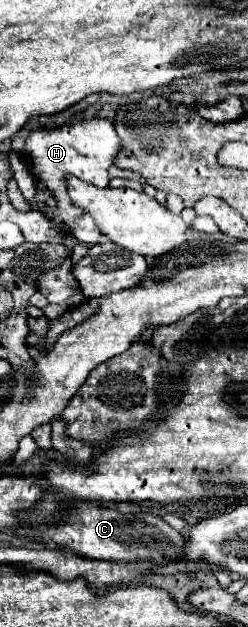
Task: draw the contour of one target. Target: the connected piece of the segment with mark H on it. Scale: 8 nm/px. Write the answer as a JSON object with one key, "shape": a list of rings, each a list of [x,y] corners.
{"shape":[[[108,119],[74,121],[62,129],[32,133],[26,141],[24,159],[30,167],[30,171],[38,179],[40,201],[48,203],[48,209],[44,211],[44,215],[52,219],[61,229],[66,229],[66,233],[71,233],[70,229],[72,229],[74,221],[84,212],[77,210],[77,207],[70,201],[66,183],[64,183],[64,175],[70,173],[86,183],[92,183],[98,187],[108,187],[108,183],[110,183],[108,167],[114,163],[120,149],[122,149],[120,137],[116,135],[114,123]]]}

